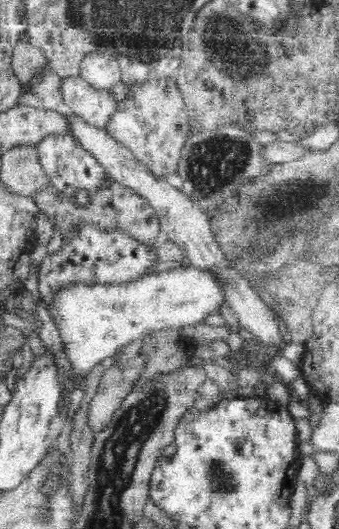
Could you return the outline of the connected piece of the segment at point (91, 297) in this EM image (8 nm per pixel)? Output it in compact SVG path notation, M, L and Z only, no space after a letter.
M190 263L189 267L170 268L160 271L156 275L142 276L124 284L90 285L83 286L81 283L72 285L64 291L58 291L54 295L55 305L49 309L50 315L64 346L70 371L68 371L67 382L74 389L74 379L86 378L89 369L102 363L108 357L114 357L118 351L132 341L150 334L158 327L184 327L198 323L214 313L220 313L222 305L227 304L226 288L218 275L212 270L199 268Z

